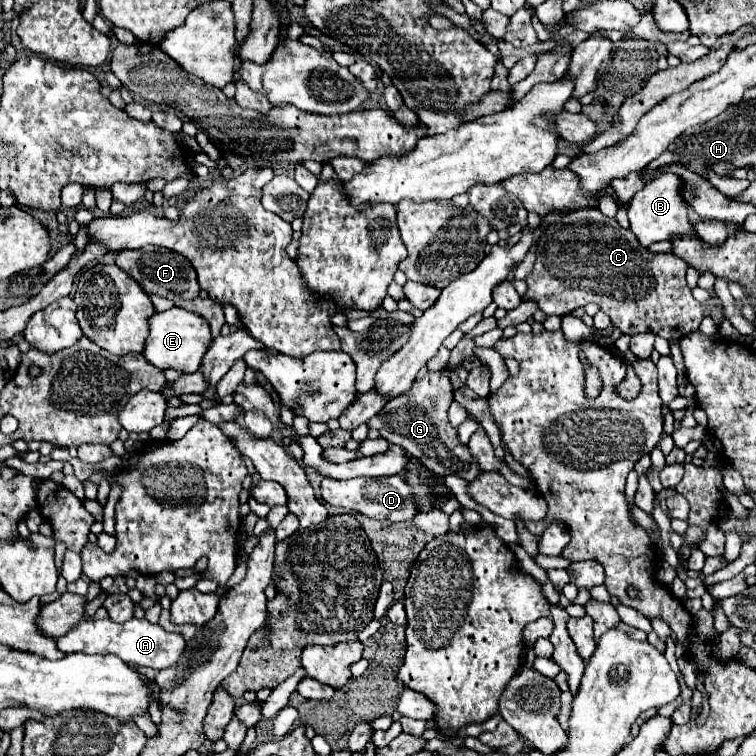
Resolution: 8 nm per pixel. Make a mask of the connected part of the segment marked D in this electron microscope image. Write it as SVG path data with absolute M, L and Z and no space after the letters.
M382 476L382 478L352 478L352 480L332 480L324 478L320 494L324 502L348 510L356 510L368 518L376 518L380 522L410 522L418 514L418 506L412 496L410 484L400 476Z

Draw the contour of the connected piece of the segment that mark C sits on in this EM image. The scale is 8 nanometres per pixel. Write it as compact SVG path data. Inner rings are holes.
M580 208L570 212L566 220L550 224L546 236L538 240L536 264L532 274L526 278L526 284L528 284L526 298L538 300L540 310L544 310L548 316L550 314L566 316L580 306L596 302L600 310L610 316L612 324L628 336L652 332L666 340L680 338L698 330L702 318L706 314L712 314L714 308L718 308L722 312L722 318L726 318L722 300L706 300L706 302L694 300L686 284L686 262L682 258L674 254L654 254L648 248L642 248L638 240L634 240L634 234L630 230L622 228L614 218L604 216L598 208Z

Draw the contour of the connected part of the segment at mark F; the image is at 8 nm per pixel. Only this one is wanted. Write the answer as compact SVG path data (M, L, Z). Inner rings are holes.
M144 246L144 248L138 248L138 250L122 250L116 258L116 264L128 276L132 276L144 288L146 294L154 294L154 296L170 298L170 300L176 300L176 298L190 300L190 298L196 298L198 292L200 292L196 272L194 272L192 264L184 256L180 256L176 252L170 252L166 248Z

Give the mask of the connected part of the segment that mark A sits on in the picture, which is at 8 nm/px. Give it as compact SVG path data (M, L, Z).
M132 618L126 624L118 624L114 620L86 620L78 628L72 628L66 636L58 638L58 648L62 652L84 652L84 654L116 654L126 664L146 666L154 670L170 668L180 662L186 652L186 640L182 634L166 632L158 624L148 622L146 618Z

